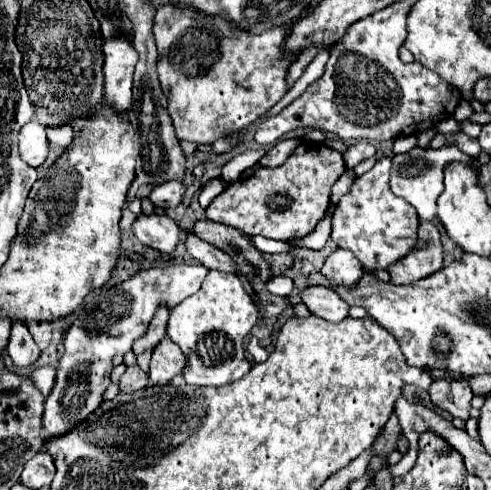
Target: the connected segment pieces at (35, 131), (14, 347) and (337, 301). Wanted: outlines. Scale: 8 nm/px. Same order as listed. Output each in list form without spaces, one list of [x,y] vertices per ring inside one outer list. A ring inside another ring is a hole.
[[[31,120],[21,128],[21,136],[19,136],[19,154],[21,158],[31,164],[31,166],[41,166],[47,158],[47,136],[45,136],[45,128],[39,126],[39,122]]]
[[[19,322],[13,324],[13,328],[11,328],[11,340],[9,340],[7,352],[17,368],[33,366],[37,362],[37,358],[41,356],[41,350],[35,344],[33,336],[29,334],[27,326],[19,324]]]
[[[309,286],[303,292],[303,304],[319,318],[329,322],[341,322],[349,316],[349,304],[327,286]]]

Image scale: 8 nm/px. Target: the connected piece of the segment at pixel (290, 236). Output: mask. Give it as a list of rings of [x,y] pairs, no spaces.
[[[303,140],[297,150],[279,168],[261,168],[247,180],[231,182],[205,210],[207,218],[243,230],[247,236],[265,236],[273,240],[297,240],[313,232],[315,224],[329,208],[333,184],[345,172],[341,152],[327,144]]]

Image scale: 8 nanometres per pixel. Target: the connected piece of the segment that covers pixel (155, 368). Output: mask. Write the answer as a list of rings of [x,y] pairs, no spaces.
[[[167,336],[159,342],[159,346],[153,350],[151,358],[151,384],[155,386],[165,386],[171,384],[175,376],[181,376],[181,370],[185,368],[185,356],[181,348],[171,342]]]

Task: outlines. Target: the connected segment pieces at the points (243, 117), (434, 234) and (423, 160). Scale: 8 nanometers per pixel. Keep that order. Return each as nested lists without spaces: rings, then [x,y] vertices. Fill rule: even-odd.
[[[173,2],[155,12],[153,34],[159,50],[157,74],[167,96],[167,112],[179,140],[211,144],[227,132],[239,132],[267,114],[287,92],[287,72],[293,58],[285,54],[285,38],[293,22],[251,36],[227,18],[183,10]]]
[[[433,222],[419,224],[419,242],[405,258],[389,266],[391,282],[397,286],[407,286],[425,278],[425,274],[435,274],[443,266],[443,246],[439,242],[439,230]]]
[[[417,146],[407,154],[395,154],[393,156],[393,168],[391,168],[391,190],[393,190],[395,196],[405,198],[409,204],[413,204],[417,208],[417,214],[419,214],[421,220],[433,220],[437,196],[443,192],[445,166],[453,164],[453,162],[473,166],[475,158],[463,154],[457,146],[441,146],[437,150]]]

